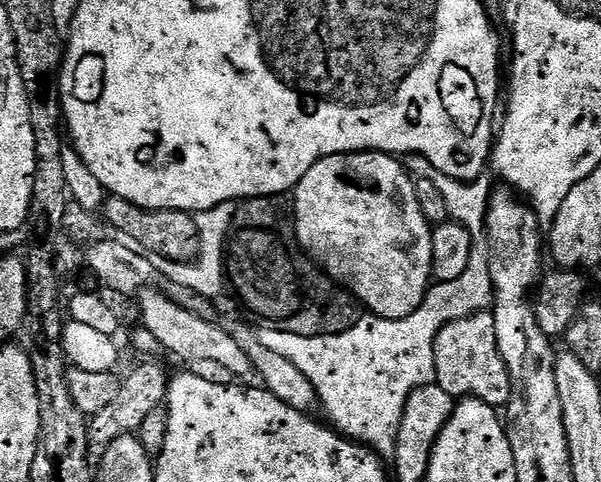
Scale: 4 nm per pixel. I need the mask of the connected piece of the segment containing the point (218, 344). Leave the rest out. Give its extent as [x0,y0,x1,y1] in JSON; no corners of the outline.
[138,287,253,379]

